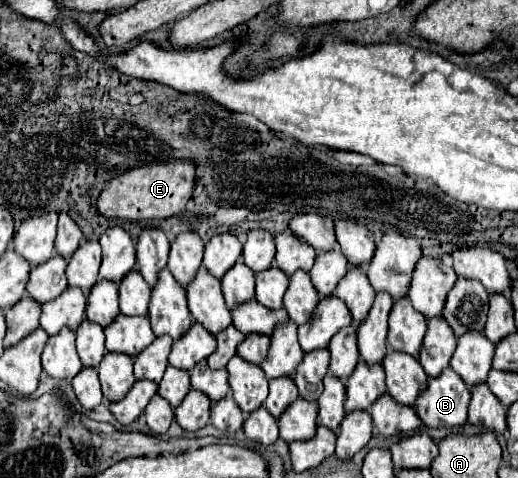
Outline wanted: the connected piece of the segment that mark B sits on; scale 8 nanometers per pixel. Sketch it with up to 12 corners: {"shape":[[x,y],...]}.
{"shape":[[448,367],[418,397],[430,429],[464,427],[470,389]]}

